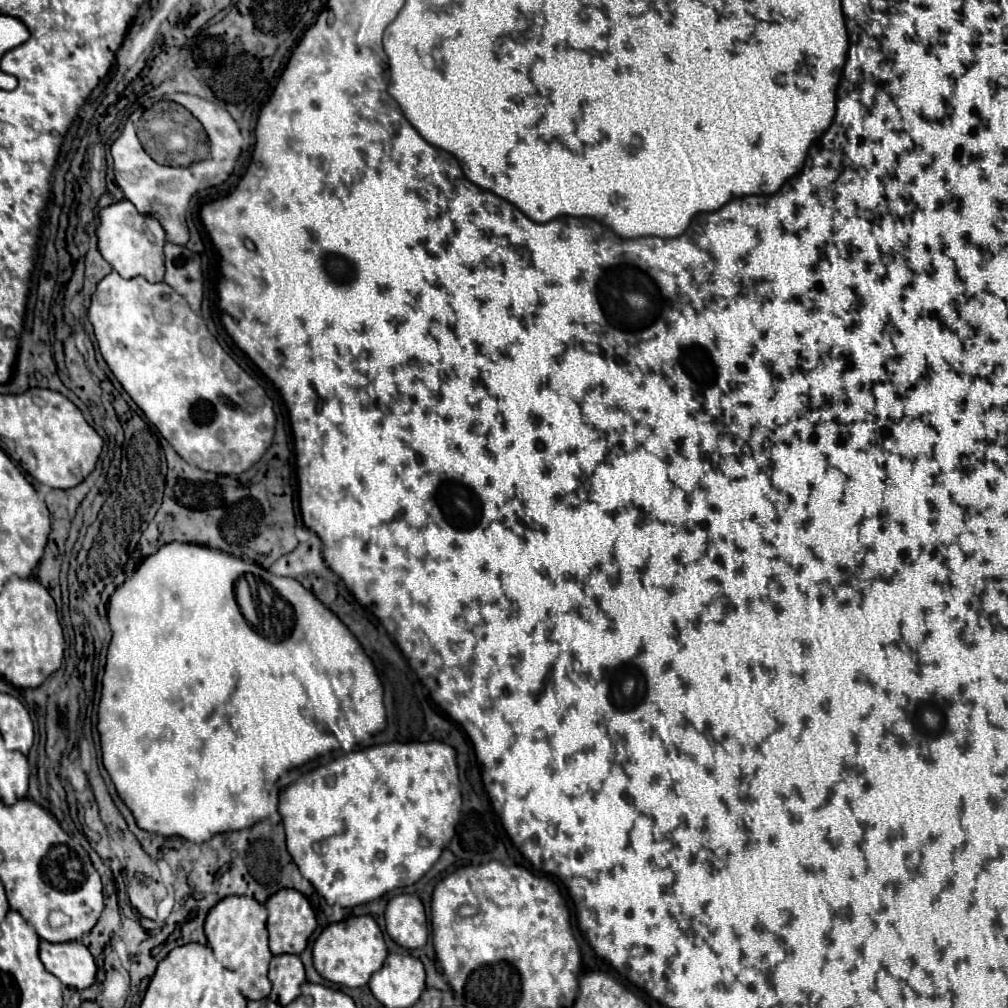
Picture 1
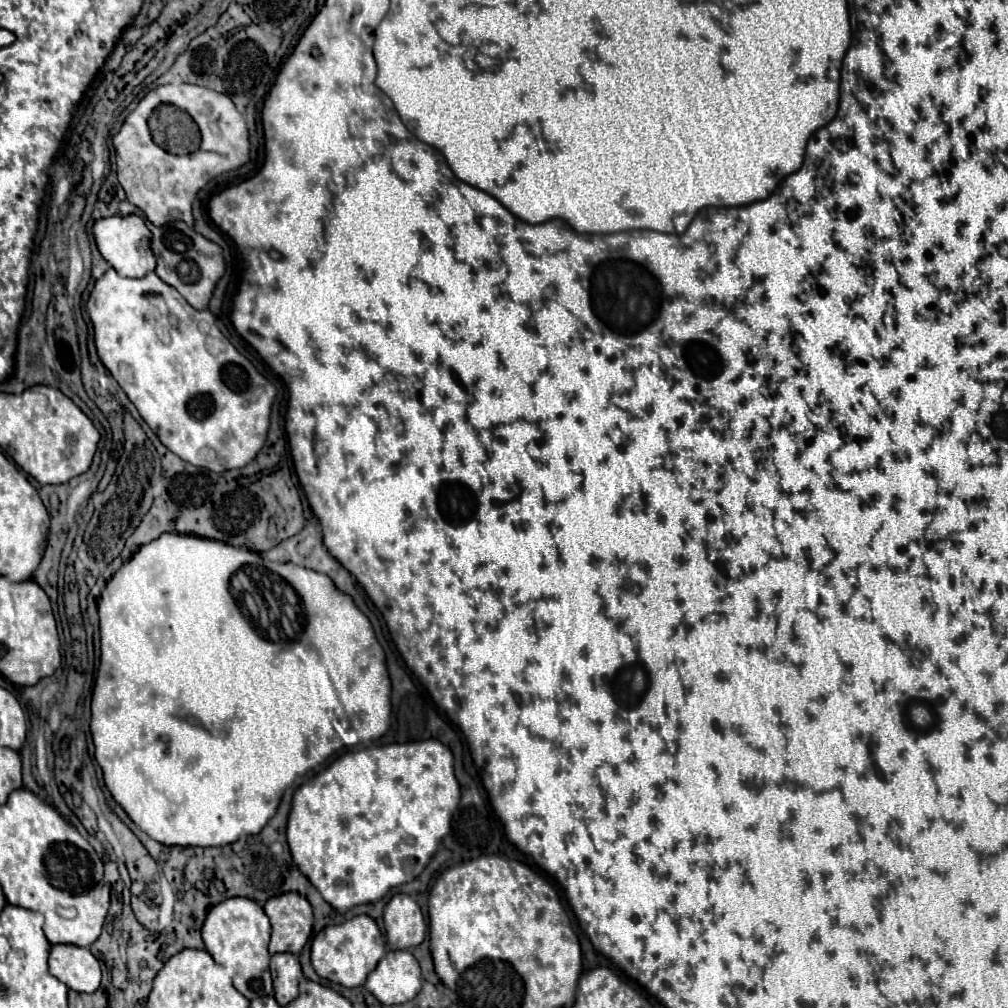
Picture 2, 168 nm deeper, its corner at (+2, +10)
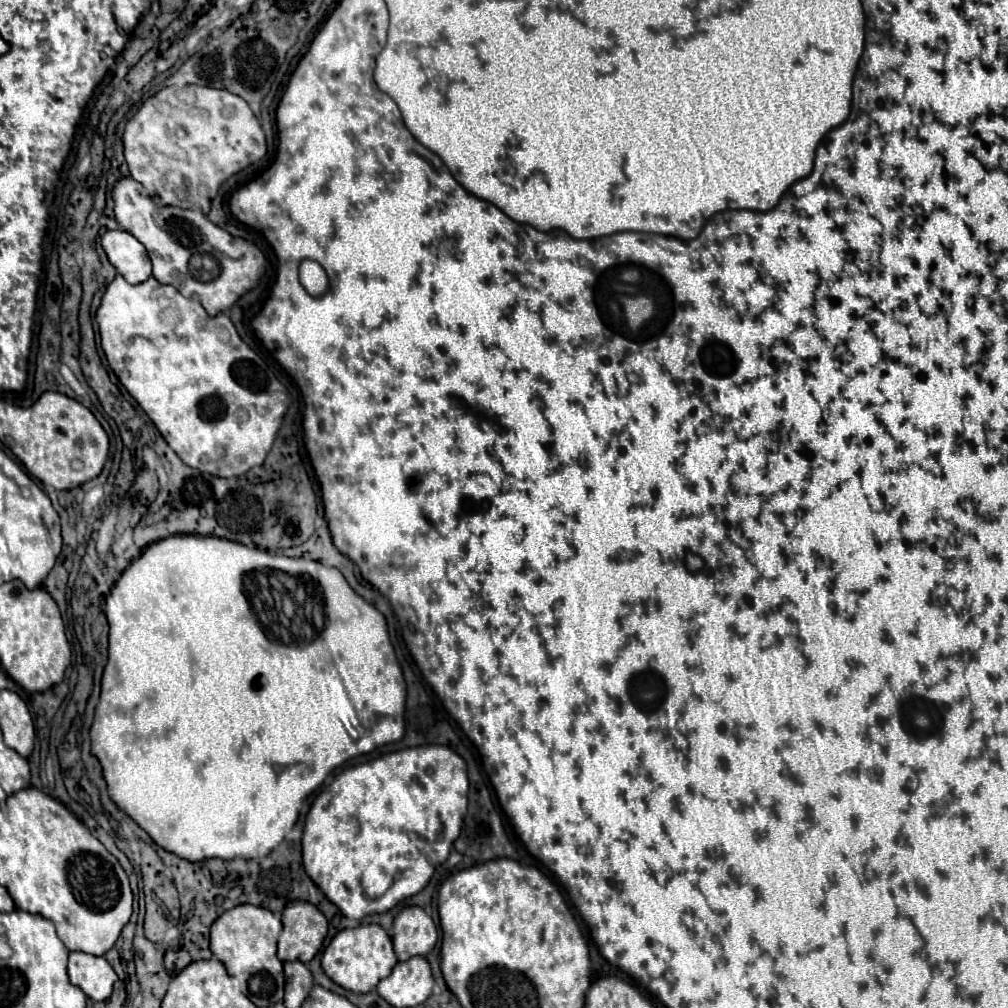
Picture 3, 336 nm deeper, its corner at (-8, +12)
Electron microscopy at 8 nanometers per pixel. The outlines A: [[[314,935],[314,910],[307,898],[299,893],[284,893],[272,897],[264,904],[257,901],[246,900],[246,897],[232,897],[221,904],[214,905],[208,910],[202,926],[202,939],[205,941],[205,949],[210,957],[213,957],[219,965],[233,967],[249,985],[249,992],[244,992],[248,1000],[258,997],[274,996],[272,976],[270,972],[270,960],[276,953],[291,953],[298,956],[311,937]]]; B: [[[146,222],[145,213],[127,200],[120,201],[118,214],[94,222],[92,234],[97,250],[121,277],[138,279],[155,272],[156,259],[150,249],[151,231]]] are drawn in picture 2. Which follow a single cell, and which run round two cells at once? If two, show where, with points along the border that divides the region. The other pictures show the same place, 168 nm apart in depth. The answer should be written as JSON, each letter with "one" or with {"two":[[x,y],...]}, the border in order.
{"A":{"two":[[262,904],[264,914],[271,927],[267,944],[268,952],[271,955]]},"B":{"two":[[117,214],[123,216],[135,214],[146,221]]}}

